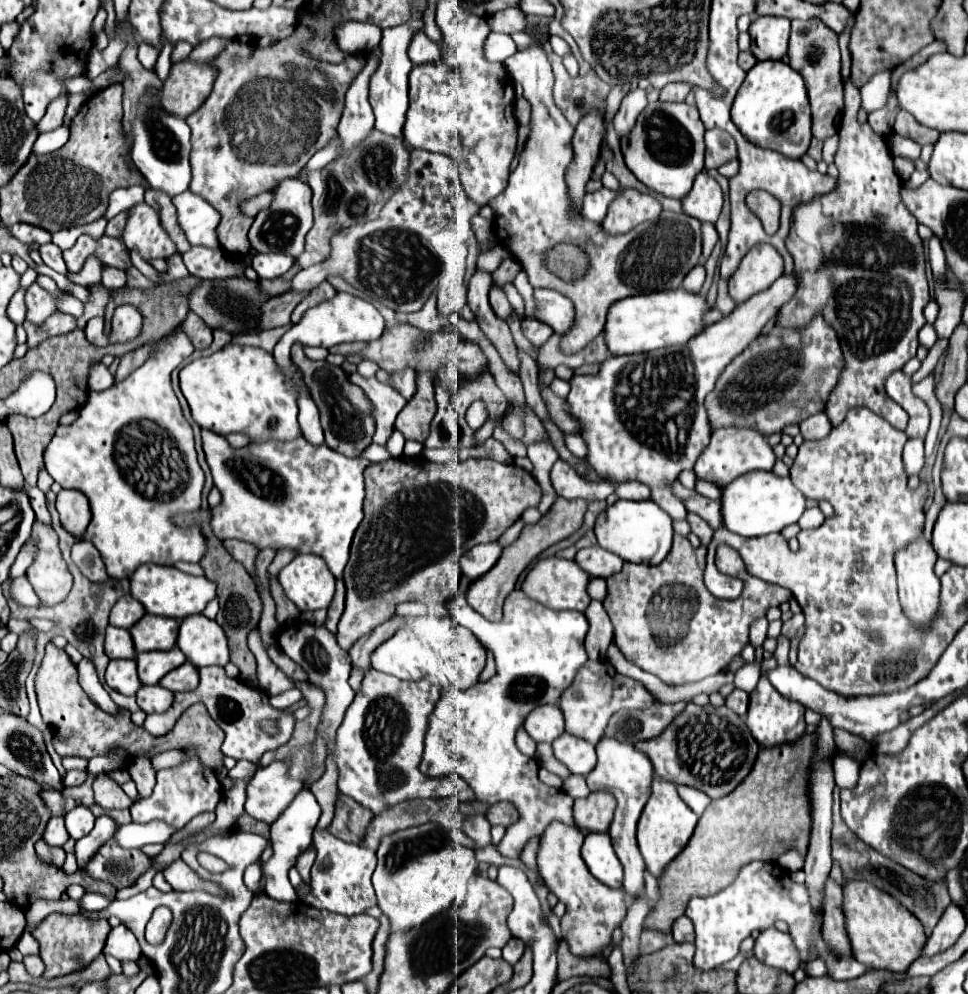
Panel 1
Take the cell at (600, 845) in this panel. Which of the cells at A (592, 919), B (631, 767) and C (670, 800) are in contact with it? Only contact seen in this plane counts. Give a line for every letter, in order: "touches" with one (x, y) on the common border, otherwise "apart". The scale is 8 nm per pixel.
A: touches (590, 872)
B: touches (617, 857)
C: apart

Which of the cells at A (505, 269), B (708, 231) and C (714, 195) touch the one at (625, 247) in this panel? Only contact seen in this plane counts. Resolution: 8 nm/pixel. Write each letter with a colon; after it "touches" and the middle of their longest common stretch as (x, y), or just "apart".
A: touches (518, 261)
B: touches (701, 242)
C: touches (692, 216)

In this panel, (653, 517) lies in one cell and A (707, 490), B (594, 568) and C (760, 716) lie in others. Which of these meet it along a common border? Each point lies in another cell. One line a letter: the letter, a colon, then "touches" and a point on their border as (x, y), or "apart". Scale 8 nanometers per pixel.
A: apart
B: touches (611, 552)
C: apart

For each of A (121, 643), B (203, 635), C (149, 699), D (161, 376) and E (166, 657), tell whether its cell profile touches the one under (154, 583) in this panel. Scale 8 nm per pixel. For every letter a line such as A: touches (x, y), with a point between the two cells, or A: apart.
A: apart
B: touches (190, 615)
C: apart
D: touches (149, 562)
E: apart

